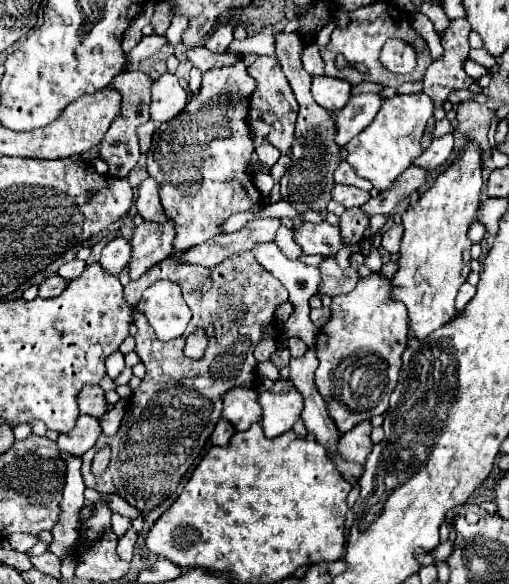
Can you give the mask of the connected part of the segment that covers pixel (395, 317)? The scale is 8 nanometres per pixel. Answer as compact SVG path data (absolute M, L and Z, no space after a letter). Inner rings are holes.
M380 272L360 278L352 292L332 298L330 310L332 316L316 338L320 360L316 388L326 400L338 430L344 434L358 422L386 412L390 394L398 384L410 318L402 302L390 300L390 280Z

